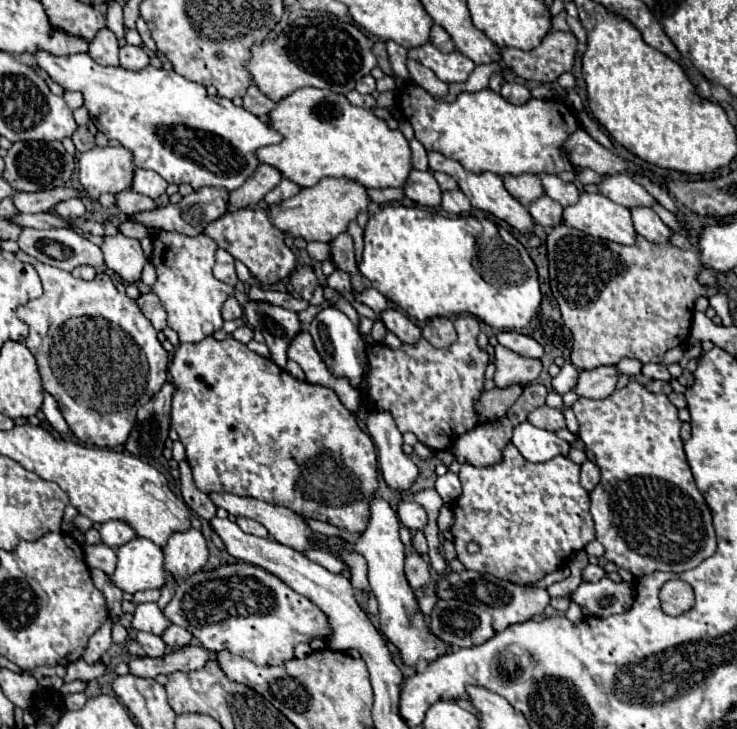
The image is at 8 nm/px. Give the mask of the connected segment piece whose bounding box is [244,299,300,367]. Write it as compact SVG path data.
M248 299L244 303L244 321L252 329L260 329L266 345L272 351L272 361L278 367L284 367L286 347L290 345L290 339L294 339L294 335L300 331L298 315L272 303L256 303Z

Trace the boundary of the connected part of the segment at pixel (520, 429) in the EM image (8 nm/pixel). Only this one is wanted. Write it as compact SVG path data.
M528 421L514 427L512 443L518 447L522 457L532 463L544 463L556 455L568 455L570 449L570 445L564 439L556 437L556 433L538 429Z

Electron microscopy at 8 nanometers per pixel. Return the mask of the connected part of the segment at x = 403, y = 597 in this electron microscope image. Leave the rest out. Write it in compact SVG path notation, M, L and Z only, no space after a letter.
M372 499L372 517L368 523L368 529L362 533L360 541L352 545L354 551L364 555L368 561L368 579L372 595L378 601L378 619L380 619L380 633L396 645L400 651L400 657L406 665L416 665L420 659L424 661L436 661L438 657L450 653L452 645L442 641L430 631L430 625L426 621L426 615L420 611L418 601L414 597L412 587L408 585L404 577L404 545L398 537L400 521L396 513L390 509L390 505L384 499Z

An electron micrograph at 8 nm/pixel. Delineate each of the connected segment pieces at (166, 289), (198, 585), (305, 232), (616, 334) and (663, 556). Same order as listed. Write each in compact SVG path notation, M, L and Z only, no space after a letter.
M162 231L152 239L152 243L152 263L158 273L152 291L158 295L168 313L168 327L172 327L178 333L182 343L202 341L204 337L222 329L224 319L220 317L220 309L234 289L212 275L214 255L218 249L216 241L204 233L188 237Z
M248 563L222 565L214 571L198 571L186 577L176 585L176 595L162 613L170 623L190 631L208 651L228 649L262 667L282 665L294 657L298 643L330 635L326 615L310 599L286 587L262 567Z
M328 177L310 189L300 189L290 199L268 205L268 215L270 215L272 225L290 237L302 237L308 243L310 241L330 243L340 233L344 233L348 223L352 219L356 219L356 215L360 211L366 211L368 205L370 205L370 199L362 185L358 185L350 179Z
M556 225L548 235L548 263L552 295L574 333L574 365L578 369L616 365L624 357L638 359L640 363L662 363L668 349L688 341L696 297L710 297L720 291L718 287L702 287L696 281L702 269L698 251L684 251L670 243L650 243L642 235L636 237L634 245L626 247L608 239L590 237L566 225Z
M630 381L624 389L614 391L602 401L580 397L572 405L572 411L580 425L578 437L584 441L586 449L594 453L594 461L602 471L598 487L590 493L590 513L596 523L596 539L606 549L604 557L634 577L644 577L654 571L682 573L714 555L716 535L712 515L690 473L680 441L682 423L668 397L650 393L644 385Z

